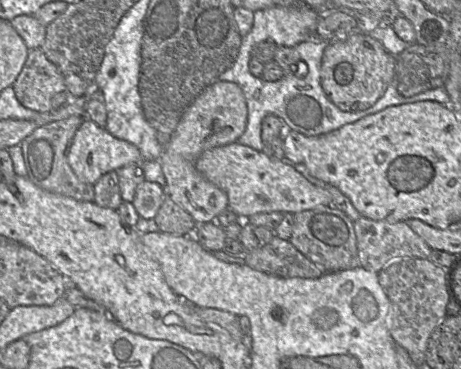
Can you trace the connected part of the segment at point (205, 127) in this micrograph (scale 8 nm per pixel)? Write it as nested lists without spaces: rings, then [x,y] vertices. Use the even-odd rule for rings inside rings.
[[[217,81],[206,88],[184,114],[169,144],[160,158],[166,180],[165,192],[195,220],[197,225],[216,222],[218,215],[228,209],[228,196],[196,169],[196,161],[206,150],[237,143],[244,133],[248,108],[244,93],[233,82]]]

